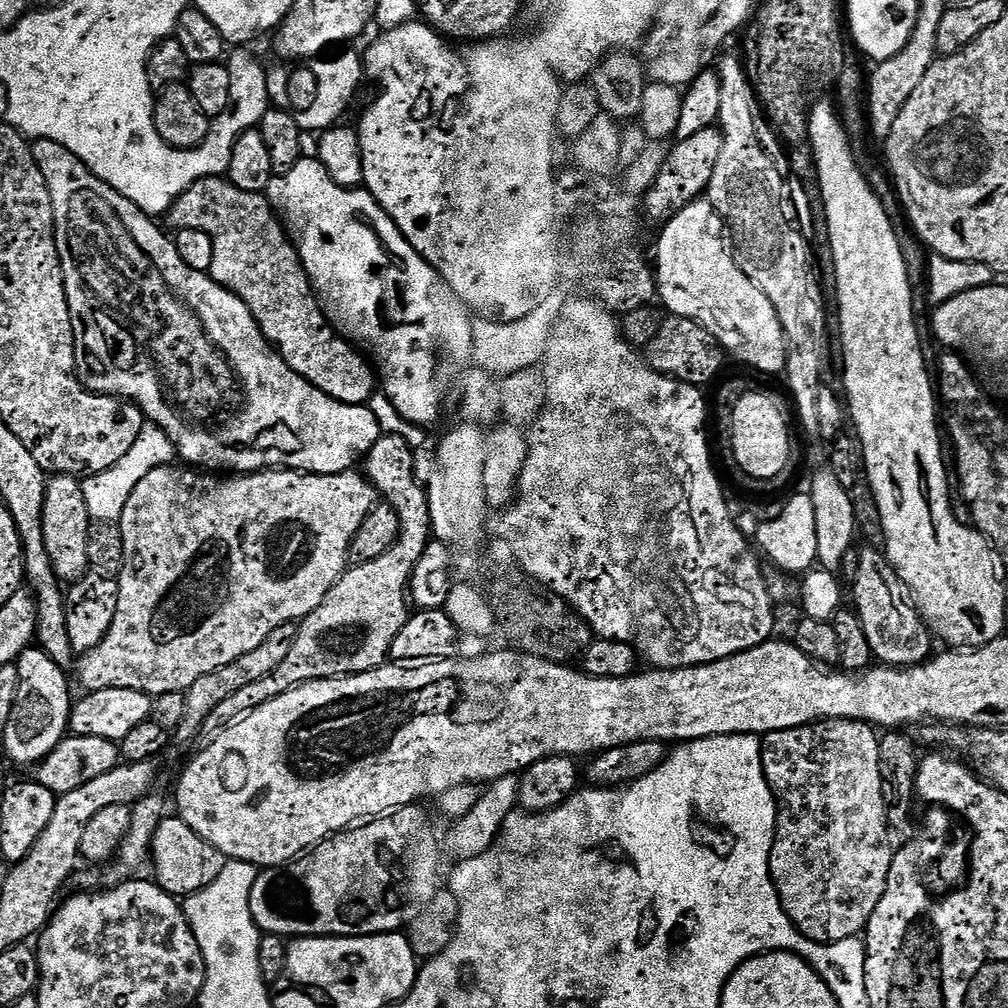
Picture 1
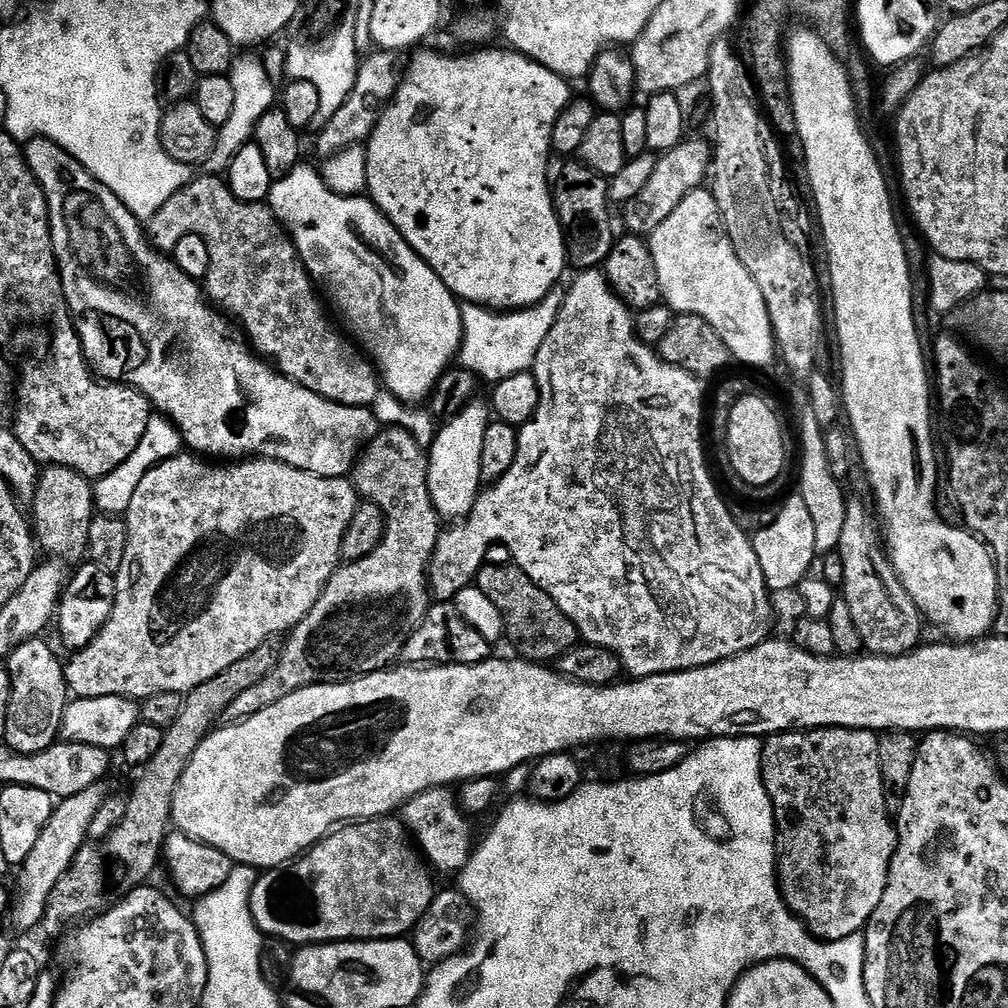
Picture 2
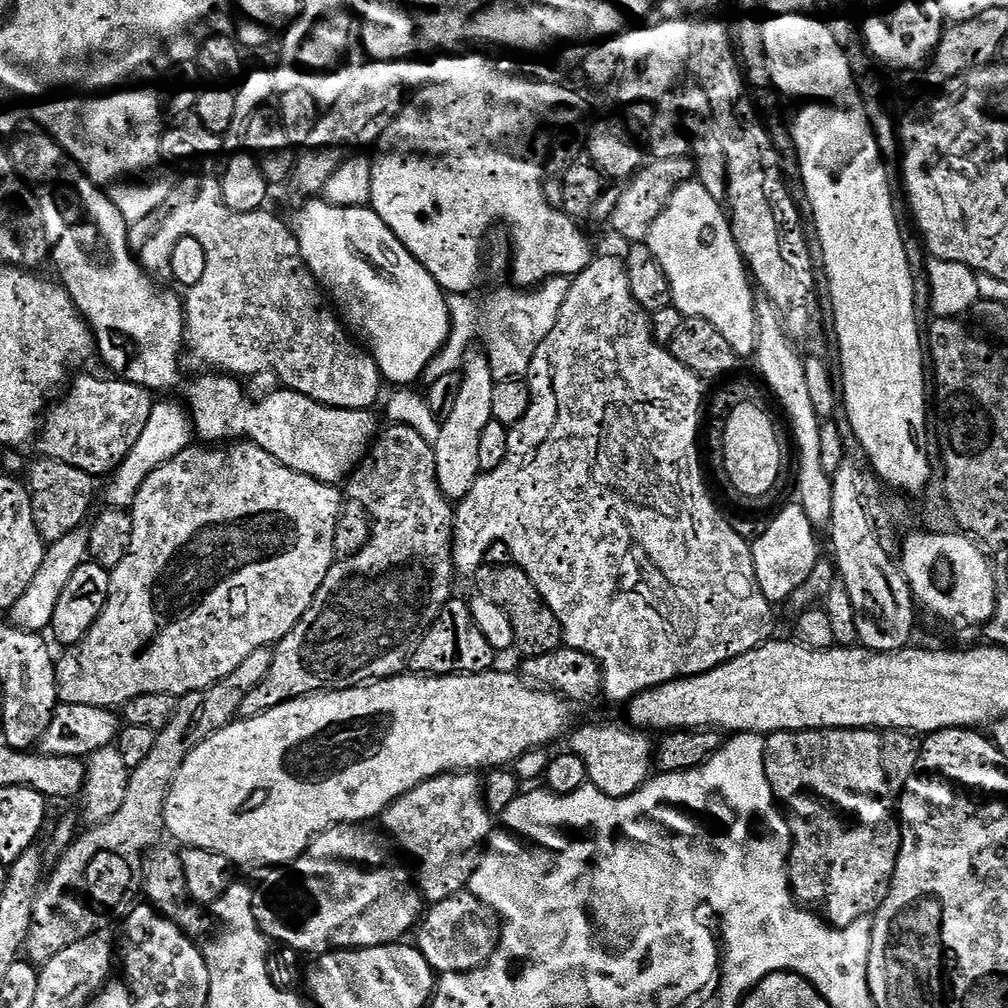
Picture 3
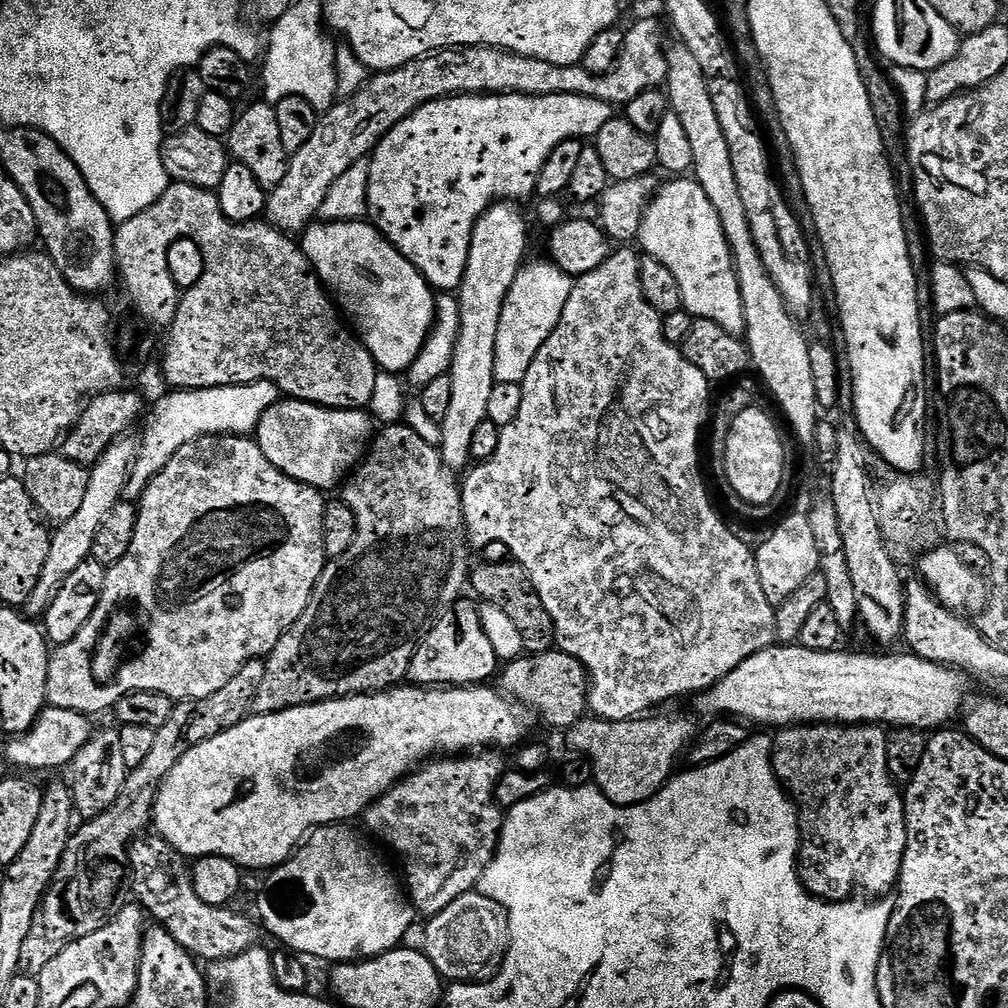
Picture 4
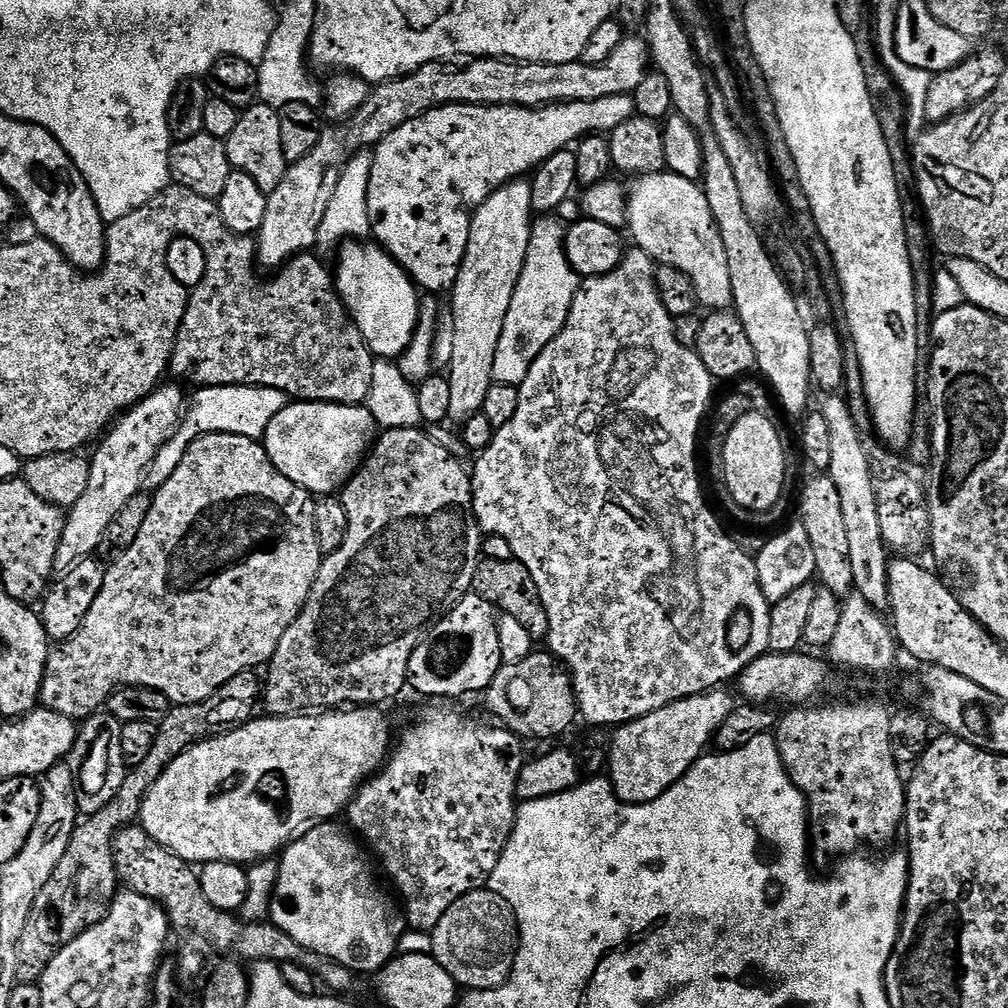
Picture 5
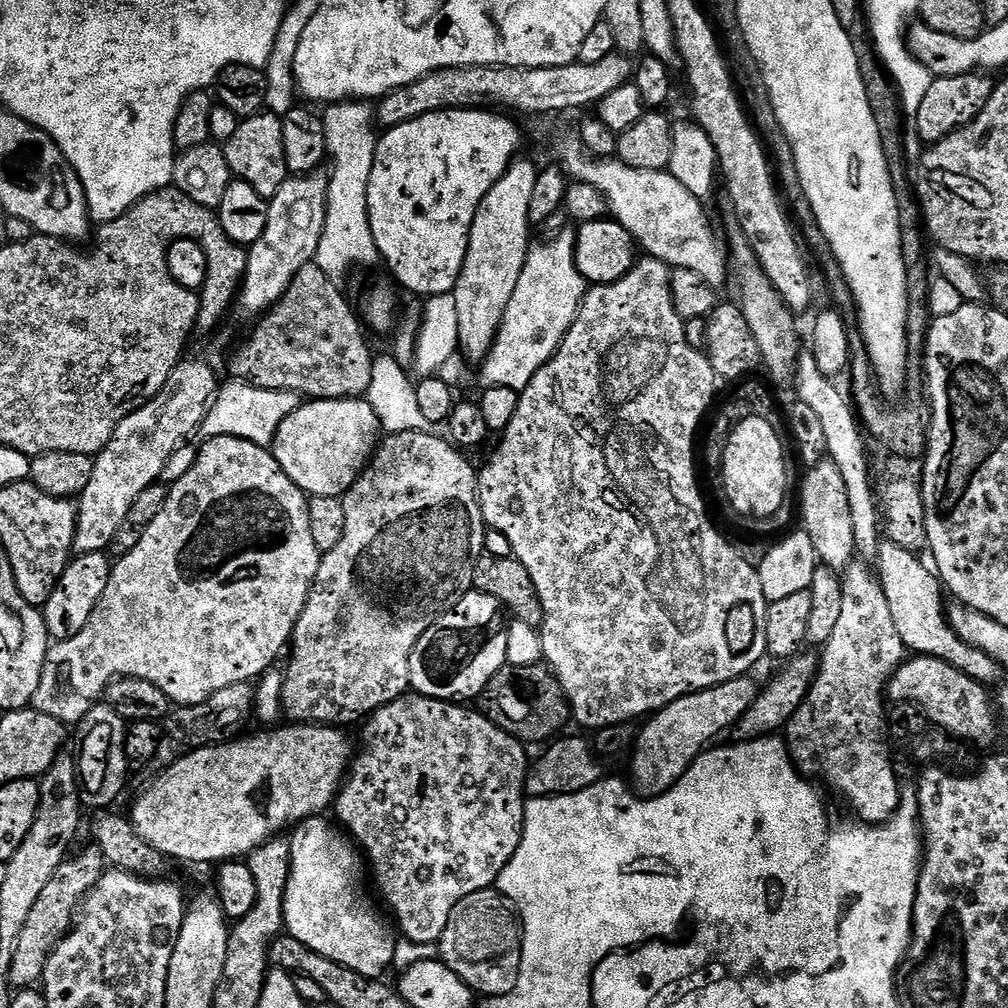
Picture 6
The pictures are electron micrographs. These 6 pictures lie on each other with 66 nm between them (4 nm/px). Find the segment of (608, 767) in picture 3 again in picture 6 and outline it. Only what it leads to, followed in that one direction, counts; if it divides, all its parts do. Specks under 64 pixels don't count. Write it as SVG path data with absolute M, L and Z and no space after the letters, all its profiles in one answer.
M742 675L736 680L722 682L717 687L708 688L702 692L691 692L690 695L684 695L668 704L659 712L655 712L645 721L646 726L640 728L632 746L634 758L632 760L632 781L633 789L637 795L642 798L651 798L661 796L668 792L673 785L684 776L686 770L707 749L712 742L712 738L718 734L731 729L750 710L750 706L755 702L758 695L758 684L756 684L747 675Z

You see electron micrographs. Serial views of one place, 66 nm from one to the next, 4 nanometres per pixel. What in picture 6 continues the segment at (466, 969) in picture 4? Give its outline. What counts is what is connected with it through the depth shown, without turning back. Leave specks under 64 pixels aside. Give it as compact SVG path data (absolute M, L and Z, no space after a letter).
M495 887L483 888L458 902L439 942L439 959L473 993L481 997L505 996L514 990L522 962L524 934L520 914Z

